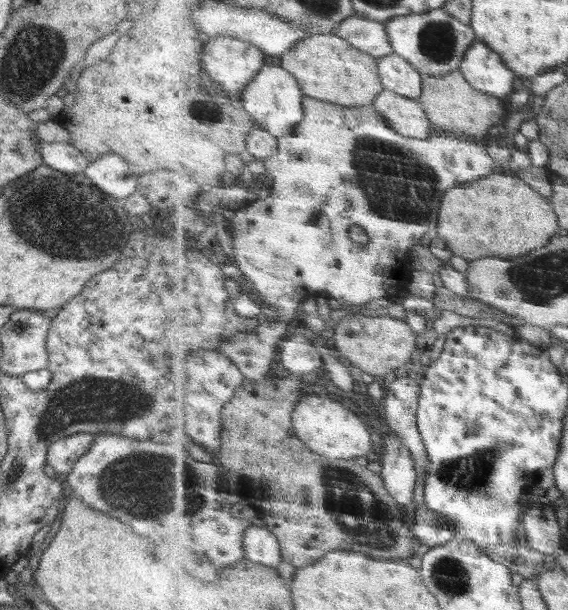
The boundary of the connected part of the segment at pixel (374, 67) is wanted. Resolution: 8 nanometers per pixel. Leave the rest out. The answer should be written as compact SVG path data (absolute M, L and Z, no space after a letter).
M336 32L316 34L298 43L292 51L282 56L287 68L303 86L308 97L336 103L344 107L372 105L385 91L379 58L354 47Z

